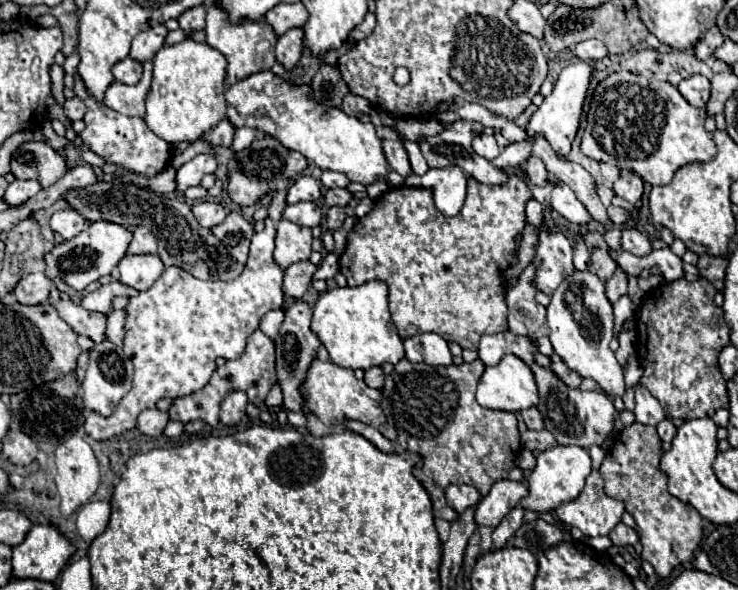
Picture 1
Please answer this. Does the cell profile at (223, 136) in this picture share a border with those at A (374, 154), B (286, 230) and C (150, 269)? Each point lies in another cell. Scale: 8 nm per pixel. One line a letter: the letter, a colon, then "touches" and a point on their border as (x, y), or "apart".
A: touches (230, 122)
B: apart
C: apart

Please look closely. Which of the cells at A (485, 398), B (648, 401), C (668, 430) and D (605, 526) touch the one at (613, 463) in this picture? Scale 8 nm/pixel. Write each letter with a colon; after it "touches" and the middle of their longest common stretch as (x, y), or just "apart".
A: apart
B: touches (645, 424)
C: touches (657, 434)
D: touches (607, 494)

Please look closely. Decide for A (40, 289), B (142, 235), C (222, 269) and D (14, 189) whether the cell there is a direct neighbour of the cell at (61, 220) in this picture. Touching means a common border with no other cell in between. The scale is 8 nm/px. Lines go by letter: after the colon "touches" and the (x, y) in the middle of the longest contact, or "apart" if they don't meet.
A: apart
B: apart
C: touches (80, 213)
D: apart

